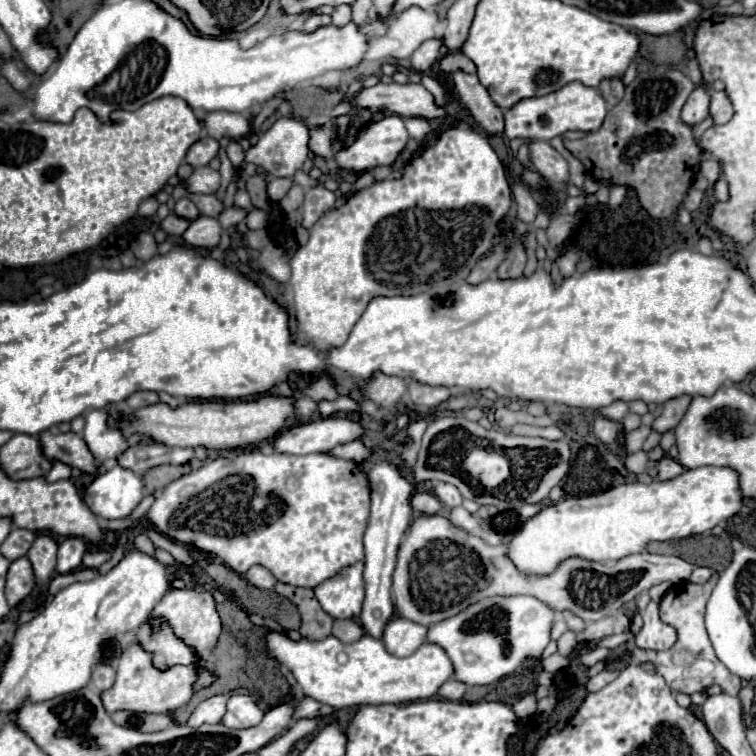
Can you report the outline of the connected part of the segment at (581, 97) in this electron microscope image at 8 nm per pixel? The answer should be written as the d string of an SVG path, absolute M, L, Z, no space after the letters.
M570 82L558 92L520 100L512 108L504 112L504 136L524 138L524 140L552 140L556 136L564 136L566 132L592 132L598 130L606 116L606 102L598 94L596 88L588 88L580 82Z

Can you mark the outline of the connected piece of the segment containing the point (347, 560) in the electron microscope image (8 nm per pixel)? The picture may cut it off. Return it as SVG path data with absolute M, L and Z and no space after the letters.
M258 450L238 454L236 458L214 458L156 494L156 502L148 510L148 520L164 536L190 544L198 550L216 554L226 566L238 574L260 564L268 568L276 580L314 588L332 578L340 568L364 560L362 536L368 526L370 486L368 478L356 462L340 460L328 454L284 456L262 454Z

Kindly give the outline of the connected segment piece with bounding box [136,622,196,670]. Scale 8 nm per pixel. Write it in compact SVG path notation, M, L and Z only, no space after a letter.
M144 622L138 630L136 640L144 646L144 650L154 654L154 666L166 670L174 664L190 664L196 662L194 652L174 636L168 624L160 626L160 630L152 630L148 622Z

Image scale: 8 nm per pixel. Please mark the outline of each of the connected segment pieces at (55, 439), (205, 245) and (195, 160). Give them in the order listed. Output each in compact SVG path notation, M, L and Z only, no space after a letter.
M50 430L40 432L38 434L40 444L44 444L44 456L48 456L48 460L52 462L64 462L72 468L78 468L82 472L98 472L98 464L92 456L92 452L88 450L86 442L82 440L82 436L74 434L74 432L66 432L66 434L52 434Z
M198 216L196 220L190 222L186 232L182 234L182 240L186 246L196 248L196 250L210 250L220 242L220 222L210 216Z
M202 136L200 140L196 140L196 144L192 144L186 152L186 162L194 168L206 166L214 156L218 154L218 142L210 136Z

